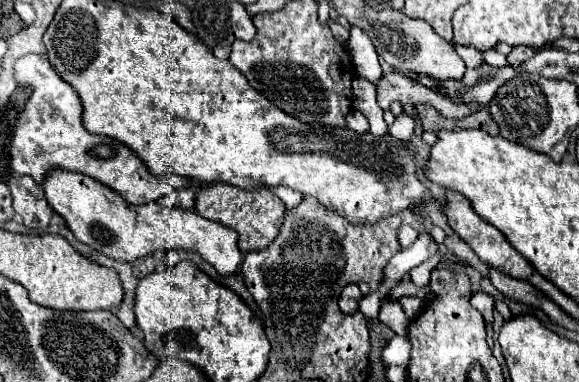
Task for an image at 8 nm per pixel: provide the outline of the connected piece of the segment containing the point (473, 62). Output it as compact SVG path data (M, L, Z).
M454 46L456 52L466 60L466 66L468 68L478 68L480 64L484 64L484 58L482 58L482 52L476 50L476 48L470 48L470 46Z

